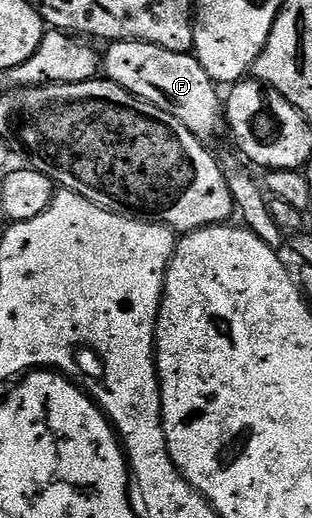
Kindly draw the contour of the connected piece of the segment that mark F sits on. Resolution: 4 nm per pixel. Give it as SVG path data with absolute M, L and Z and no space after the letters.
M110 42L104 50L104 74L128 92L167 110L188 132L199 136L224 130L224 98L193 53L172 52L151 42Z

